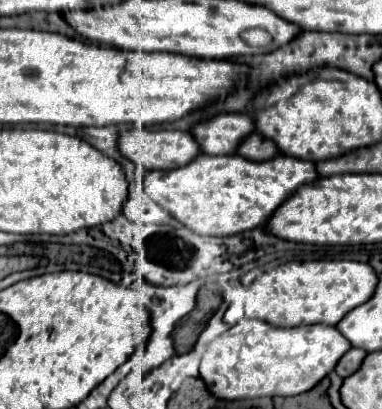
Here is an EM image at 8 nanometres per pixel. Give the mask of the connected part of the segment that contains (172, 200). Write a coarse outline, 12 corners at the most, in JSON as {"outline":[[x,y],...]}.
{"outline":[[199,155],[141,189],[201,235],[265,227],[315,163]]}

